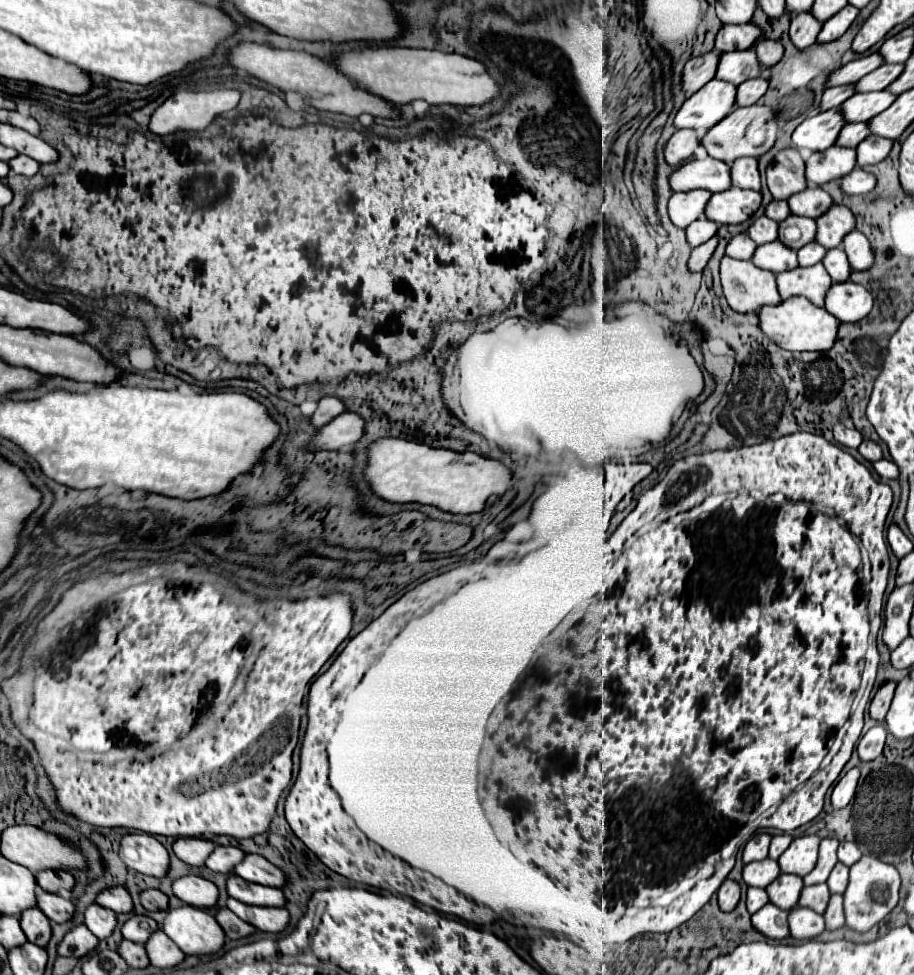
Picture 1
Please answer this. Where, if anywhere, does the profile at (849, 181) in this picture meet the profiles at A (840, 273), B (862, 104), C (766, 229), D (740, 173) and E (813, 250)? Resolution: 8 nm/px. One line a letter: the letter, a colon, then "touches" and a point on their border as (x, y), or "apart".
A: apart
B: apart
C: apart
D: apart
E: apart

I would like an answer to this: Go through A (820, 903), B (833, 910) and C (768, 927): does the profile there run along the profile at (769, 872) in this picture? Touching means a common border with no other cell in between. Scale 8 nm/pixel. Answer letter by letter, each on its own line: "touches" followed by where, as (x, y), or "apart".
A: apart
B: apart
C: apart

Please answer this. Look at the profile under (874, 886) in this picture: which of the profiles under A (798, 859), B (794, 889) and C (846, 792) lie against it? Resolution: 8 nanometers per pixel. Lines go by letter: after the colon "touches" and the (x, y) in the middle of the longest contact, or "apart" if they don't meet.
A: apart
B: apart
C: apart

